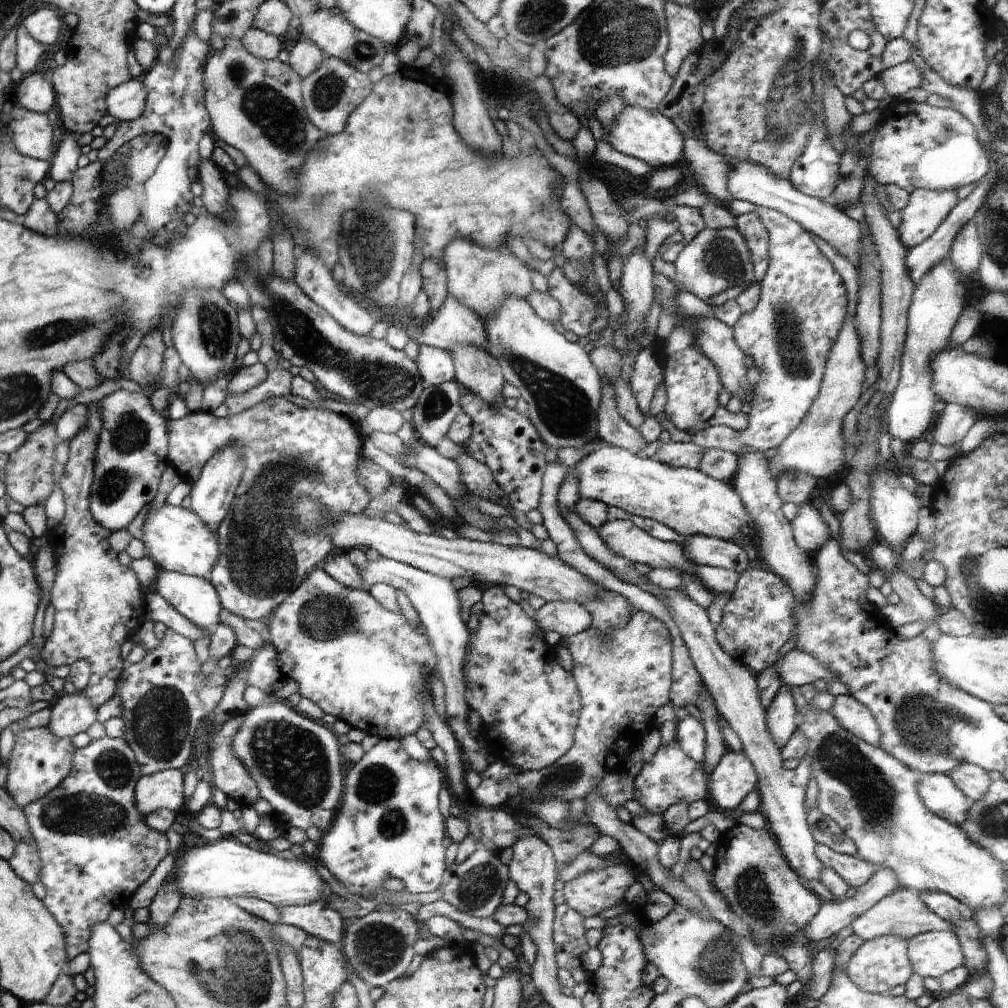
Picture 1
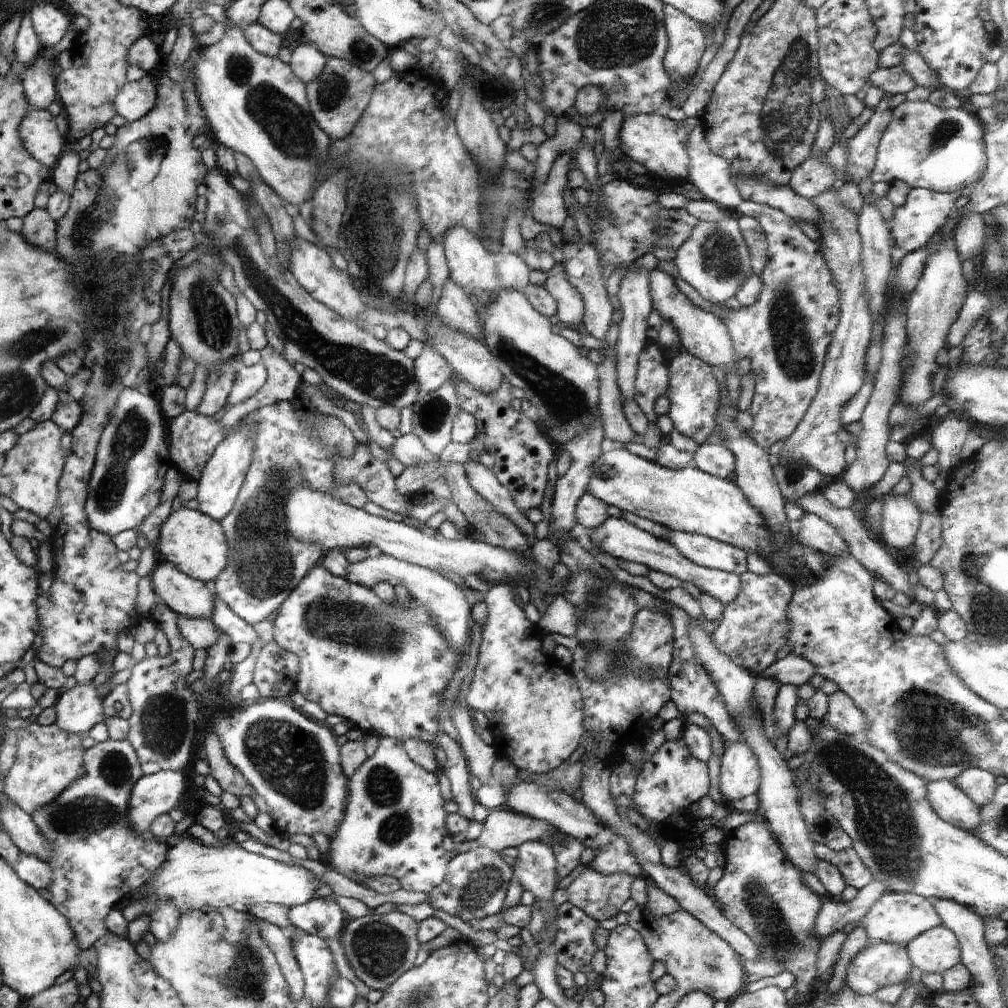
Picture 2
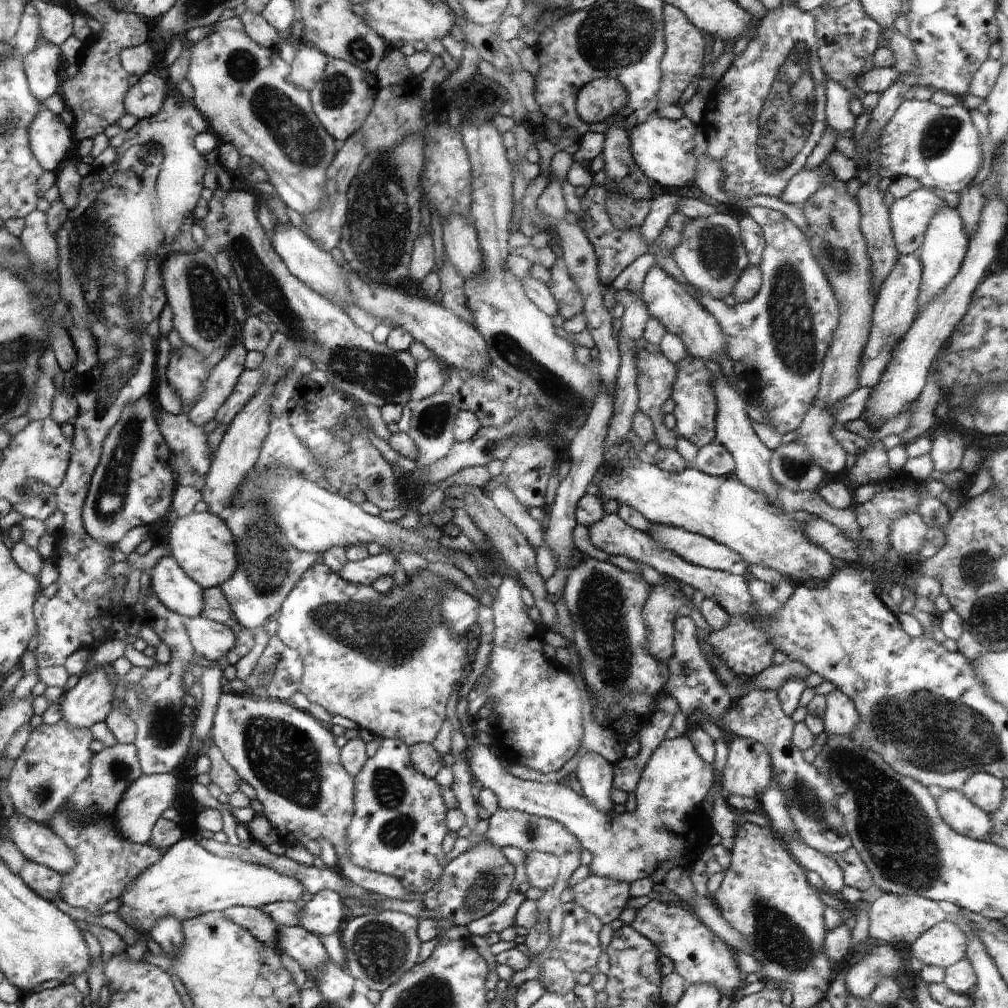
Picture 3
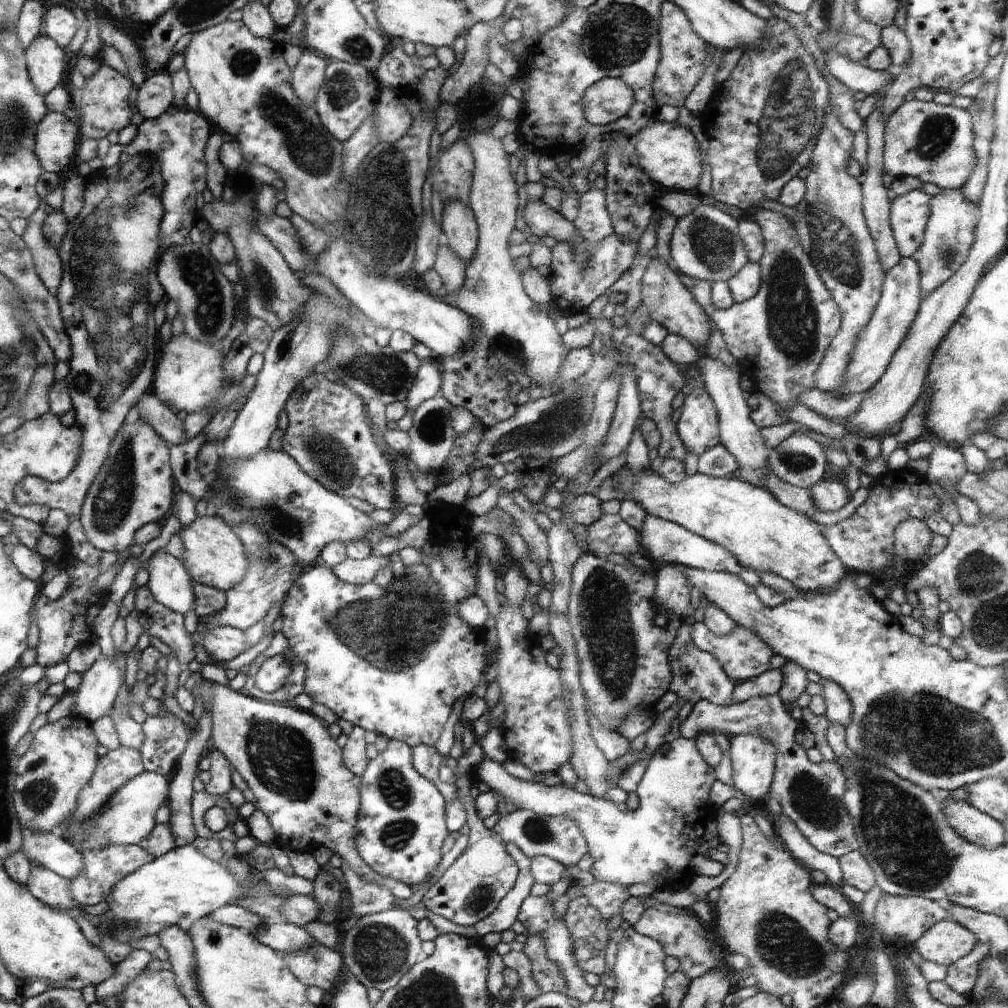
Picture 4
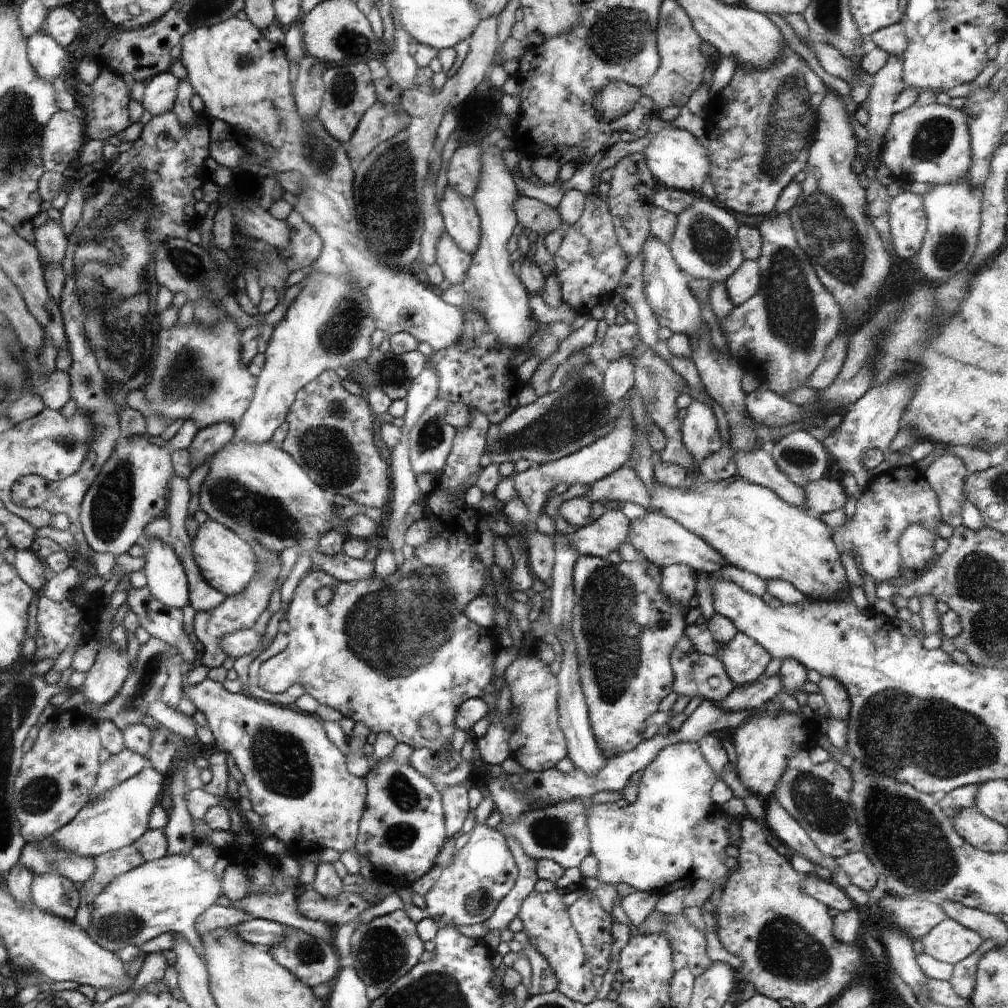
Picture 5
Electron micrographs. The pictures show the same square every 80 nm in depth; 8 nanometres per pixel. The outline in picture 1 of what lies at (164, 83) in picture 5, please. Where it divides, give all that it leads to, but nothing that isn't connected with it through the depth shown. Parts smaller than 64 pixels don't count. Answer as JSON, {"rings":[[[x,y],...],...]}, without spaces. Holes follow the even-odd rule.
{"rings":[[[142,78],[130,79],[107,95],[107,114],[116,121],[130,122],[145,112],[147,88]]]}

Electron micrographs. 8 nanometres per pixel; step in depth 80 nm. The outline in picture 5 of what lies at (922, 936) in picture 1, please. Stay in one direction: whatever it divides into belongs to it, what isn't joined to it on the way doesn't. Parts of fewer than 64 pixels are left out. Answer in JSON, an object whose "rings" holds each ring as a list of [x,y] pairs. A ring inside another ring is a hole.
{"rings":[[[948,918],[920,939],[924,953],[953,965],[978,950],[984,941],[975,930]]]}

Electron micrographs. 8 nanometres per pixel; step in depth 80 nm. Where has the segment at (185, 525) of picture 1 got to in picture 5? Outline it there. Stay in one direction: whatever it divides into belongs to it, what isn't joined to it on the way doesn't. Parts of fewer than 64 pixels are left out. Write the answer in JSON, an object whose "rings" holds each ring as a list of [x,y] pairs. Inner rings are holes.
{"rings":[[[209,520],[200,525],[192,543],[195,561],[202,576],[211,587],[218,589],[224,596],[236,597],[250,586],[258,571],[258,558],[252,548],[233,530],[222,523]]]}

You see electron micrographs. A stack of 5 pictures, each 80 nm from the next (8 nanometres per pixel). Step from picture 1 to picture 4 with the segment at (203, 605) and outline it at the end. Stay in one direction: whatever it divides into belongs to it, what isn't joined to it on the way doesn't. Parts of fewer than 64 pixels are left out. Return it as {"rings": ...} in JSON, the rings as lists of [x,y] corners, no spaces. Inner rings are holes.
{"rings":[[[163,549],[149,559],[149,579],[146,583],[152,596],[162,606],[186,614],[196,604],[194,586],[184,563]]]}

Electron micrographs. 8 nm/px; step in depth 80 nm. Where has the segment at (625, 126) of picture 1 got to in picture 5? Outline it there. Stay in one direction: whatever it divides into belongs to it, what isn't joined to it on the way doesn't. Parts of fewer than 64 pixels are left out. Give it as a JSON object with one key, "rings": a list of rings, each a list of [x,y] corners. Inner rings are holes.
{"rings":[[[655,124],[656,136],[643,150],[645,163],[658,185],[683,191],[698,192],[709,179],[711,164],[707,148],[686,129],[677,129],[672,124]]]}

